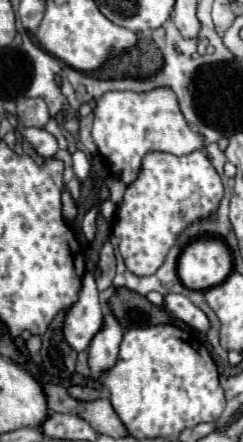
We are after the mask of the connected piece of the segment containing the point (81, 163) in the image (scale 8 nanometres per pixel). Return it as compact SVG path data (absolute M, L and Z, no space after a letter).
M77 150L75 154L73 154L73 170L75 170L75 176L77 176L77 180L83 184L85 182L85 178L87 178L87 174L89 174L89 160L87 160L87 156L81 152L81 150Z

